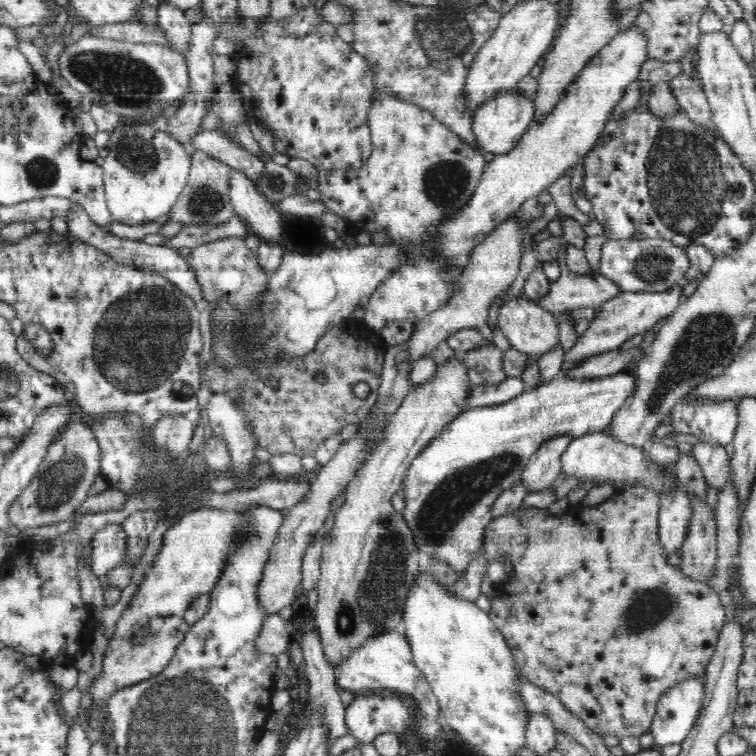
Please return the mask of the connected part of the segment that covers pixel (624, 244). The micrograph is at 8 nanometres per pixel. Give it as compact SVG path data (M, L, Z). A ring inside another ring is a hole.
M656 237L638 240L608 238L601 248L596 272L611 278L624 292L662 292L674 285L684 286L688 282L684 273L689 266L686 250L669 240Z

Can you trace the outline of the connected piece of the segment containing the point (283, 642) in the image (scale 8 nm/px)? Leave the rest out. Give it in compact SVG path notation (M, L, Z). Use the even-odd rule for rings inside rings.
M279 613L271 614L266 617L262 630L256 639L256 647L262 653L271 655L286 653L291 640L291 627L289 622L282 618Z

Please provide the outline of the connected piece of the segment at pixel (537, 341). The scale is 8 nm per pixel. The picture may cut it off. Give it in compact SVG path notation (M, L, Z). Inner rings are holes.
M520 295L506 302L499 312L498 326L513 349L537 358L551 352L559 344L559 324L556 315L538 307L526 296Z

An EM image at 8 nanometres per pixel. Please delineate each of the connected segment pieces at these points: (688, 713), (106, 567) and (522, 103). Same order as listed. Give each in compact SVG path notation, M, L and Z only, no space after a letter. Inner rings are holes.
M700 674L700 676L692 676L692 678L682 680L680 684L674 685L674 688L666 690L660 696L649 731L652 733L656 744L666 748L669 744L680 744L689 735L702 708L705 695L704 685L705 675Z
M106 524L91 542L90 566L97 577L104 577L126 560L126 531L122 524Z
M498 94L494 100L478 106L472 117L471 127L482 152L492 152L494 155L505 155L525 134L526 129L535 120L535 102L521 94Z

